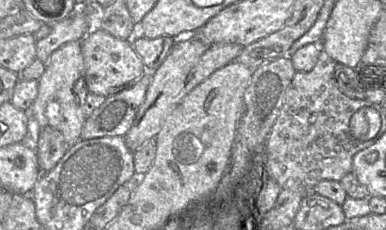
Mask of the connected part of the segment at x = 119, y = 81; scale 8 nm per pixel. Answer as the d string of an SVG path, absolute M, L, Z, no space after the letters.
M95 27L81 40L85 79L88 91L105 97L114 95L131 86L146 71L146 66L135 51L132 40L112 36Z

